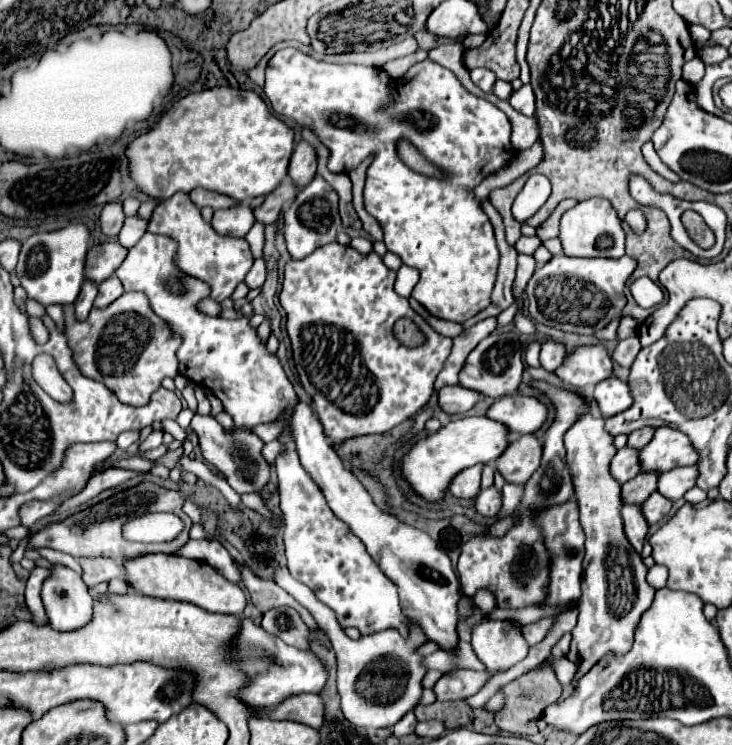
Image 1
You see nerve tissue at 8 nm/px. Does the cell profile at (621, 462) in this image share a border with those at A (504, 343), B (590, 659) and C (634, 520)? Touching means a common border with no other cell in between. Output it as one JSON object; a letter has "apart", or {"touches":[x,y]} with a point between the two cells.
{"A":"apart","B":{"touches":[610,470]},"C":"apart"}

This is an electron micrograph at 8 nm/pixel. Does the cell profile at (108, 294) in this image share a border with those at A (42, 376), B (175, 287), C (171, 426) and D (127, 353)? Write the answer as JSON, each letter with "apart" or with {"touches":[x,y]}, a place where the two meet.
{"A":"apart","B":{"touches":[120,281]},"C":"apart","D":{"touches":[109,303]}}

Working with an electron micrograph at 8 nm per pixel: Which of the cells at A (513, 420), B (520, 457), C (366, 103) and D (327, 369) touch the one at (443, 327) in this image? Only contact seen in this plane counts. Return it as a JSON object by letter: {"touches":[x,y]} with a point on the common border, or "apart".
{"A":"apart","B":"apart","C":{"touches":[434,314]},"D":{"touches":[427,321]}}

